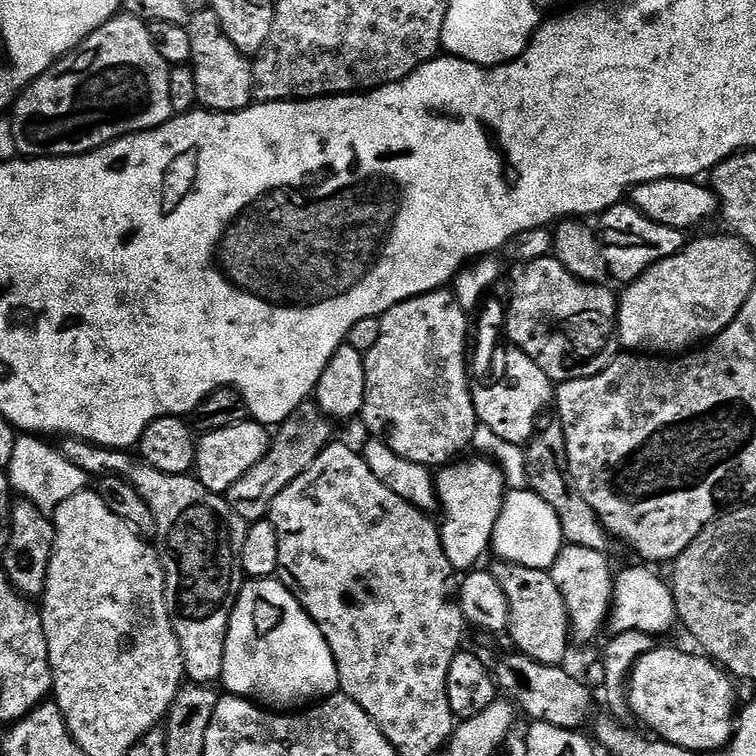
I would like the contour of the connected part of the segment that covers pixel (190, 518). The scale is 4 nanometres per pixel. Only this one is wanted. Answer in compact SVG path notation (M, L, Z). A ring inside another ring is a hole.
M64 438L59 441L58 449L67 461L84 470L90 478L109 474L121 476L135 486L142 498L146 498L146 506L150 506L154 513L154 540L158 545L160 561L164 564L164 593L168 599L168 612L172 616L174 634L178 634L182 650L184 675L194 684L215 685L224 675L228 627L240 592L246 583L242 566L242 546L246 542L249 521L234 514L227 499L221 493L206 490L206 486L202 486L202 482L195 475L162 474L162 470L154 470L154 466L145 464L131 451L100 448L97 444L86 443L85 440Z

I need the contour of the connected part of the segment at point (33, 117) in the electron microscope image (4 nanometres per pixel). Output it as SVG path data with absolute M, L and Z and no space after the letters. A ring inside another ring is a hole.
M117 14L108 20L96 31L93 36L88 37L75 52L68 53L52 67L52 71L44 72L32 84L28 85L12 105L10 109L10 123L16 151L24 158L51 158L54 156L85 156L87 152L93 152L99 148L105 148L107 144L113 144L124 136L133 136L136 132L149 132L152 128L162 126L171 120L174 113L170 106L170 65L158 54L158 46L154 46L154 38L150 34L148 24L139 20L136 16Z

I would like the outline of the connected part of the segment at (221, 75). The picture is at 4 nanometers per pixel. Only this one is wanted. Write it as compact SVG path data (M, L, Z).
M211 10L191 13L186 25L190 34L192 58L190 67L194 82L198 82L197 101L209 112L240 112L253 103L256 90L254 64L244 56L222 30L218 14Z

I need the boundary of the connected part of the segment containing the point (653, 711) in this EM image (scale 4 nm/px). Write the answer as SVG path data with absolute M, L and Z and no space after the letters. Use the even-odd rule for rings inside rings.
M658 646L641 657L627 679L631 715L667 744L682 746L694 754L724 750L736 733L737 685L715 660L703 654L695 655Z

